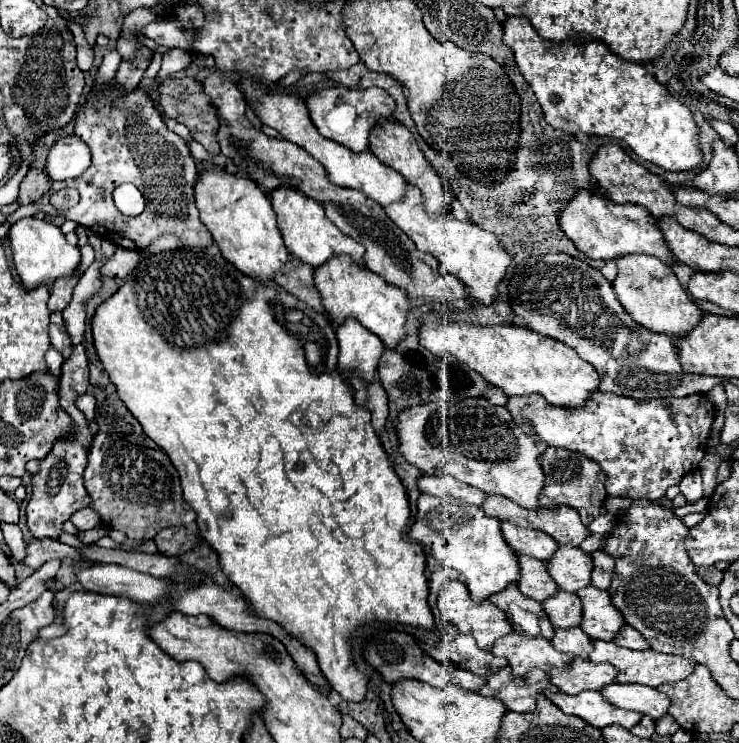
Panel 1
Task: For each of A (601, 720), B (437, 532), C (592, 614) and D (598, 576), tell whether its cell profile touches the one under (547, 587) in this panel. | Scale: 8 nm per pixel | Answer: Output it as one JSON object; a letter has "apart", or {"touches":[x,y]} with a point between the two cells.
{"A":"apart","B":{"touches":[519,568]},"C":"apart","D":"apart"}

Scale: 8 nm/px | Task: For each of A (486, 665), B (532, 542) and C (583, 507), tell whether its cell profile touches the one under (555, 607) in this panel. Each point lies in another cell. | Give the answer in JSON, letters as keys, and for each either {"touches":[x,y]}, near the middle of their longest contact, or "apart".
{"A":"apart","B":"apart","C":"apart"}

